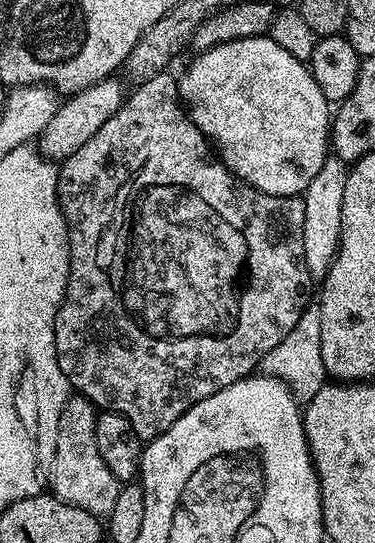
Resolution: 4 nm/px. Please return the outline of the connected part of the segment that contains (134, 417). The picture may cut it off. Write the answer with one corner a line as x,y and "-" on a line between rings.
167,71
153,79
135,84
134,94
72,155
58,170
58,202
66,217
66,235
70,246
70,277
66,281
66,298
54,320
56,359
68,379
71,390
87,397
102,411
119,413
132,423
132,431
143,441
154,440
184,411
208,399
216,391
251,376
261,366
264,355
280,343
300,323
300,315
311,304
312,278
304,263
304,203
301,196
273,197
254,189
227,169
205,135
192,123
182,98
178,95
178,77

